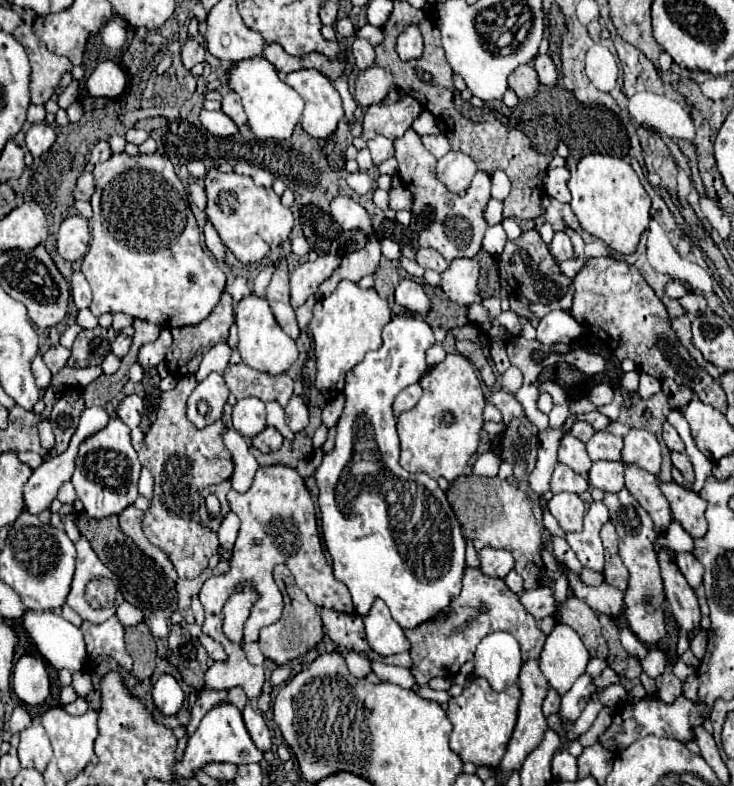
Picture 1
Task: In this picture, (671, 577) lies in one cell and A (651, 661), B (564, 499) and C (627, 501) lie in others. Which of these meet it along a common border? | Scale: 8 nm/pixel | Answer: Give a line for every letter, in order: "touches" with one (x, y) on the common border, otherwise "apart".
A: apart
B: apart
C: touches (661, 579)

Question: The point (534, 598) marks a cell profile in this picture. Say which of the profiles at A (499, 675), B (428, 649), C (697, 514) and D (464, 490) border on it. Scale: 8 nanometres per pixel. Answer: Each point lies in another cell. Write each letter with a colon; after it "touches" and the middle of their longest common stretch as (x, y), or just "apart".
A: apart
B: touches (524, 608)
C: apart
D: touches (531, 588)

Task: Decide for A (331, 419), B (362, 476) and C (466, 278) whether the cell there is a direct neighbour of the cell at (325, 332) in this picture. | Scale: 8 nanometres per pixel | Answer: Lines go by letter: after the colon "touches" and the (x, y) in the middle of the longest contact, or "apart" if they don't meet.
A: touches (335, 396)
B: touches (367, 352)
C: apart

